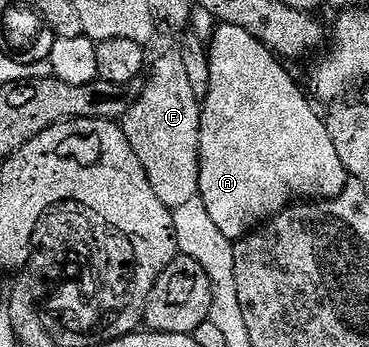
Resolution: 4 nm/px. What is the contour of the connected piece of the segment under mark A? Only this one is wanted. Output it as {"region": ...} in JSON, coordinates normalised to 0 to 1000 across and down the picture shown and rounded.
{"region":[[[591,66],[583,75],[580,98],[564,124],[564,144],[569,150],[575,233],[564,280],[545,300],[547,380],[542,383],[542,441],[537,444],[537,559],[553,579],[585,660],[596,660],[596,671],[607,671],[607,683],[618,683],[626,695],[642,695],[810,579],[870,579],[908,573],[913,562],[924,562],[940,533],[943,507],[935,476],[911,444],[911,418],[900,418],[900,395],[889,395],[883,346],[870,329],[862,334],[851,323],[854,300],[835,282],[832,265],[821,254],[818,265],[797,242],[794,222],[764,196],[770,190],[767,173],[745,159],[732,138],[718,135],[702,112],[683,107],[683,95],[661,95],[661,84],[615,66]]]}

